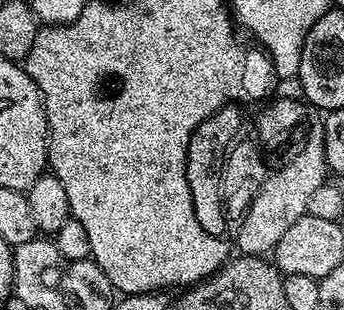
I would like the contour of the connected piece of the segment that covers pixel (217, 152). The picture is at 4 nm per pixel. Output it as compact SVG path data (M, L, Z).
M237 104L225 105L220 111L216 111L192 135L188 143L188 155L186 156L186 178L188 179L188 191L192 191L192 211L196 211L196 223L208 231L213 237L223 236L227 231L228 218L222 202L222 187L220 166L227 154L227 150L235 144L234 136L242 125L242 113Z

